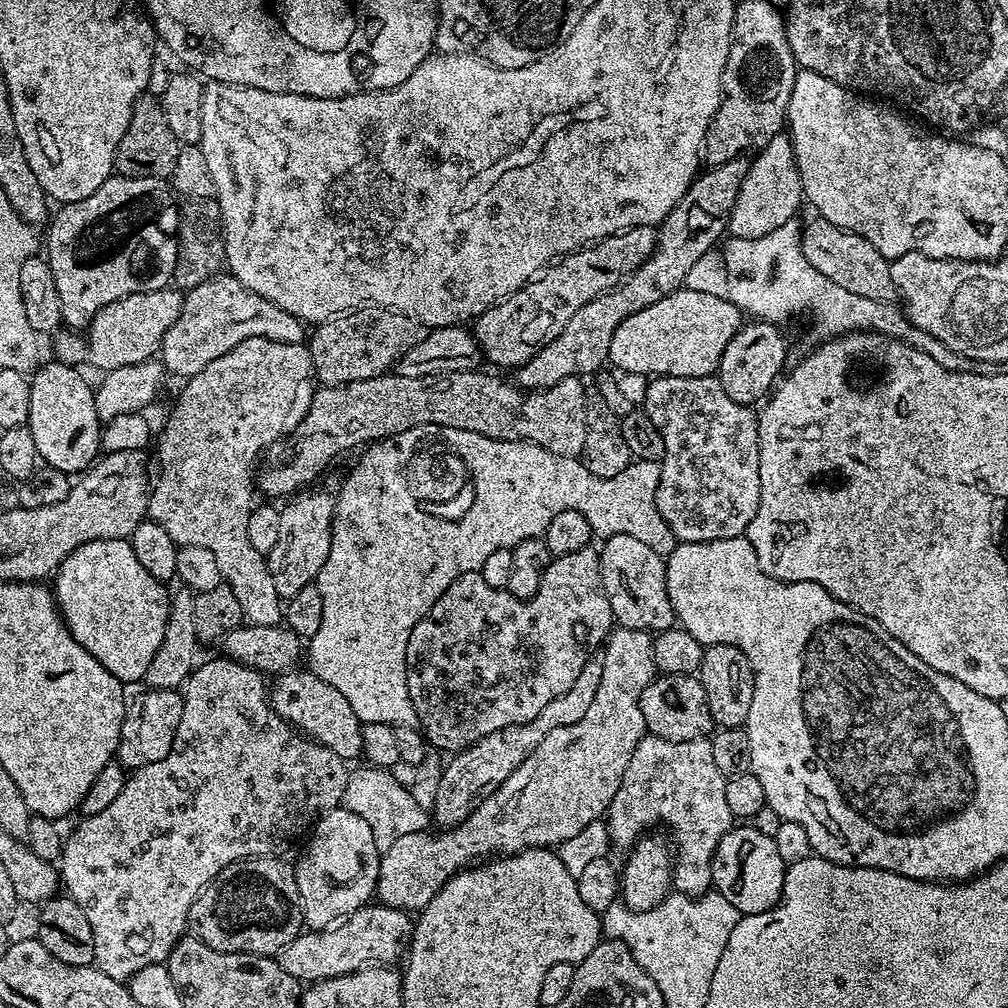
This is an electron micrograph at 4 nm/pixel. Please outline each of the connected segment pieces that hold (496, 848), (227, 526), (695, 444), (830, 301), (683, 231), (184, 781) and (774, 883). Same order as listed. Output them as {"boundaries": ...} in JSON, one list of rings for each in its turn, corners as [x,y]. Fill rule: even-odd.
{"boundaries":[[[[613,627],[602,648],[602,682],[585,716],[578,718],[578,722],[570,722],[570,726],[558,726],[558,730],[550,730],[550,734],[538,742],[530,758],[526,758],[526,762],[522,762],[522,766],[518,766],[518,770],[514,770],[514,774],[510,774],[502,786],[480,801],[461,824],[437,831],[437,836],[431,836],[431,831],[425,830],[405,834],[395,840],[380,856],[375,899],[391,908],[402,908],[409,914],[419,913],[449,876],[463,872],[481,858],[500,853],[525,852],[528,848],[557,846],[574,834],[581,833],[590,822],[601,819],[607,813],[614,794],[618,794],[618,786],[630,762],[630,754],[634,754],[634,746],[638,746],[638,742],[646,735],[640,699],[642,690],[646,690],[646,686],[650,686],[650,682],[658,675],[652,649],[653,639],[651,632]]],[[[261,336],[246,338],[246,342],[238,342],[238,346],[234,346],[234,350],[222,354],[222,358],[214,358],[214,362],[210,362],[210,366],[198,370],[198,374],[187,377],[183,384],[184,389],[181,390],[180,397],[177,398],[176,405],[173,406],[172,413],[169,414],[168,421],[164,424],[164,433],[161,434],[160,441],[156,440],[154,444],[156,456],[160,459],[160,473],[157,476],[155,473],[150,484],[147,519],[158,522],[158,526],[162,526],[162,530],[166,530],[166,534],[170,534],[170,538],[174,538],[174,542],[179,547],[202,546],[206,550],[210,550],[210,554],[214,554],[214,558],[218,558],[218,570],[222,570],[224,575],[223,583],[227,584],[230,590],[234,590],[234,598],[238,598],[238,606],[242,606],[242,614],[247,623],[258,626],[277,626],[282,620],[282,597],[278,594],[278,590],[274,590],[274,578],[270,578],[265,553],[254,550],[254,546],[250,546],[249,523],[254,507],[252,488],[254,492],[254,481],[258,476],[256,459],[259,458],[260,451],[270,447],[271,444],[278,443],[283,436],[284,439],[291,437],[302,422],[302,418],[306,416],[306,410],[312,401],[314,373],[307,343],[291,344],[282,342],[280,339],[271,340]]],[[[715,375],[657,376],[651,379],[642,412],[664,444],[664,454],[659,461],[656,505],[677,541],[682,544],[711,544],[715,540],[733,541],[736,536],[744,536],[760,501],[760,421],[757,413],[749,405],[734,402],[734,398],[722,390]]],[[[791,220],[786,222],[786,226],[778,226],[778,230],[770,230],[770,234],[762,234],[762,238],[732,238],[727,241],[728,245],[723,245],[730,293],[745,292],[745,296],[738,300],[741,309],[773,312],[776,316],[800,316],[805,312],[813,320],[812,329],[808,332],[809,338],[816,340],[812,342],[843,336],[845,332],[871,330],[904,344],[913,344],[948,370],[977,371],[977,360],[950,350],[950,346],[946,346],[946,342],[938,342],[934,334],[926,334],[926,330],[914,326],[899,307],[895,308],[895,303],[850,294],[850,290],[834,286],[826,274],[818,274],[818,270],[806,262],[806,254],[800,245],[801,235],[801,225]]],[[[737,158],[709,167],[708,173],[705,171],[693,180],[678,206],[674,206],[674,210],[670,210],[670,214],[666,214],[658,226],[656,249],[650,258],[646,258],[646,262],[642,262],[624,283],[611,292],[603,292],[598,298],[586,302],[586,306],[582,306],[582,310],[578,310],[578,314],[566,322],[566,326],[551,342],[540,348],[534,358],[515,369],[515,383],[527,391],[537,392],[540,388],[562,382],[562,378],[567,376],[583,377],[584,372],[596,372],[606,364],[614,330],[618,330],[618,326],[622,326],[630,314],[638,314],[638,310],[654,306],[658,298],[666,298],[666,294],[683,288],[686,274],[690,274],[694,262],[721,243],[720,235],[723,237],[728,231],[728,219],[749,165],[747,159]]],[[[239,659],[236,660],[208,660],[204,665],[193,667],[191,676],[188,677],[186,683],[182,688],[182,695],[184,697],[184,705],[182,706],[182,718],[178,722],[178,730],[174,734],[174,742],[172,743],[172,749],[170,754],[166,754],[166,758],[162,758],[158,762],[150,762],[150,766],[142,766],[135,769],[125,779],[124,789],[122,794],[118,794],[118,798],[114,798],[114,802],[110,802],[110,806],[106,806],[106,810],[102,810],[102,814],[94,814],[93,816],[83,817],[79,822],[80,825],[73,830],[72,833],[67,833],[66,839],[62,844],[62,851],[60,859],[58,861],[58,871],[60,873],[60,879],[63,887],[66,889],[67,895],[71,896],[74,902],[78,902],[78,906],[82,906],[82,914],[86,914],[86,922],[90,922],[90,930],[94,933],[94,964],[99,968],[101,972],[106,973],[110,978],[121,982],[127,982],[131,976],[138,970],[142,970],[142,966],[147,964],[163,964],[168,959],[170,950],[180,941],[181,936],[185,935],[188,927],[188,911],[190,906],[194,902],[194,898],[198,898],[198,894],[209,884],[216,875],[222,870],[226,870],[226,866],[230,866],[234,862],[239,860],[251,860],[253,856],[275,856],[283,853],[283,848],[287,846],[291,840],[296,840],[300,835],[303,837],[305,833],[309,831],[316,823],[316,821],[327,814],[332,808],[341,807],[341,800],[343,798],[343,791],[346,789],[347,778],[350,773],[350,768],[345,761],[340,757],[335,756],[329,748],[323,748],[320,744],[317,744],[315,740],[311,738],[305,738],[299,731],[294,730],[293,725],[289,724],[283,716],[277,714],[272,709],[271,703],[269,703],[268,693],[266,691],[266,680],[261,673],[257,672],[254,668],[247,668]]],[[[734,826],[725,834],[722,842],[718,842],[718,850],[712,859],[712,888],[722,894],[722,898],[726,898],[726,902],[730,902],[730,906],[734,906],[734,910],[738,910],[741,916],[762,914],[779,904],[780,897],[784,895],[785,867],[773,837],[762,834],[754,826]]]]}

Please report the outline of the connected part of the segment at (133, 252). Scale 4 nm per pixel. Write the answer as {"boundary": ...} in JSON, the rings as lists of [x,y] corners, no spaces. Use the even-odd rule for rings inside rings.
{"boundary":[[[113,174],[90,198],[57,207],[47,228],[46,259],[58,288],[61,318],[69,329],[87,329],[98,310],[110,306],[110,302],[118,302],[130,294],[162,290],[172,284],[178,262],[176,231],[180,228],[180,209],[168,180]]]}

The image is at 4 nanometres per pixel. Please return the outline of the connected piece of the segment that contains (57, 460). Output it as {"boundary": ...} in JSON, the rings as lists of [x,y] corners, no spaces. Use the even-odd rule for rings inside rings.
{"boundary":[[[41,363],[31,373],[30,414],[26,427],[34,434],[34,446],[47,467],[80,474],[92,467],[102,448],[102,421],[96,413],[96,394],[93,385],[84,381],[79,367],[51,363]]]}

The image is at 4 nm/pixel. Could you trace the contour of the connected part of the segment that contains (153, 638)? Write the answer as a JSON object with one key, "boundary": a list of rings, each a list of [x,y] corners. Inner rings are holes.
{"boundary":[[[95,540],[78,546],[54,573],[56,607],[84,649],[122,682],[143,681],[166,634],[170,592],[149,574],[128,540]]]}

